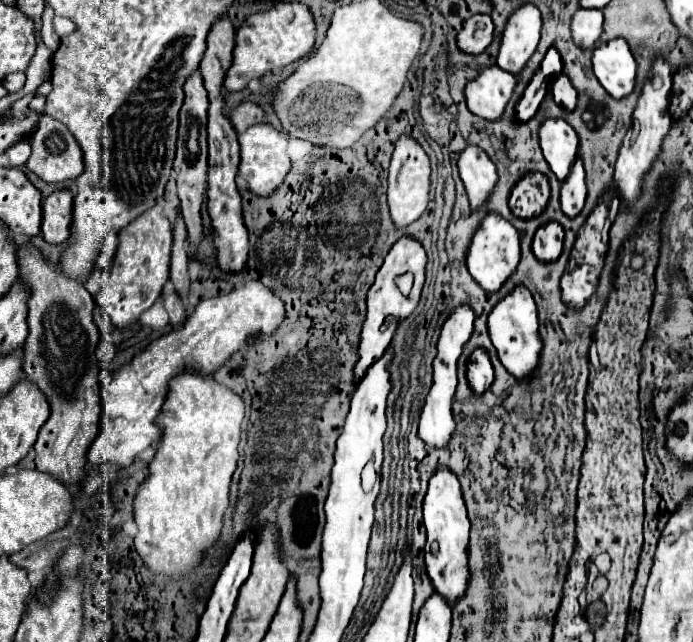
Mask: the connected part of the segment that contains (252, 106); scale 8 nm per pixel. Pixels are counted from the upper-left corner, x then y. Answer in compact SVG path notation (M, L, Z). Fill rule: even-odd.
M242 101L238 107L232 109L230 121L232 121L232 125L236 127L238 133L244 133L250 125L264 121L264 109L260 107L260 103Z

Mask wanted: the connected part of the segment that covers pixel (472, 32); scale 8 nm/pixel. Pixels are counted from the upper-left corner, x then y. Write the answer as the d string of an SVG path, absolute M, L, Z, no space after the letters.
M474 15L464 21L462 31L458 33L458 45L466 53L482 53L494 41L494 23L488 15Z

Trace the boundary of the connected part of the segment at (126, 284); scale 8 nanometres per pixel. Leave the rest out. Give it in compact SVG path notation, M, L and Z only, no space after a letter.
M154 205L144 215L130 221L130 225L120 229L114 263L101 272L101 287L94 297L95 304L116 327L136 321L140 313L152 307L152 303L160 297L160 291L168 281L170 249L172 227L160 205Z

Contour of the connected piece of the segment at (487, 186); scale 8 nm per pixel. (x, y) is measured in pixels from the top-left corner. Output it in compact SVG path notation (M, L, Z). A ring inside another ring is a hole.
M466 147L458 159L458 171L468 191L470 209L478 211L488 203L498 183L496 165L480 147Z

